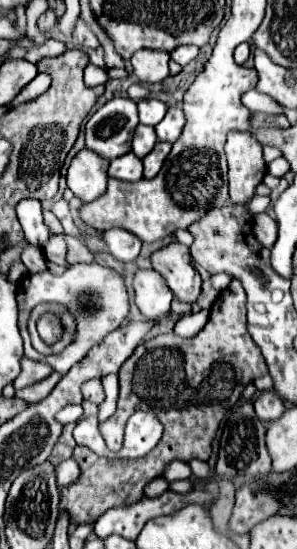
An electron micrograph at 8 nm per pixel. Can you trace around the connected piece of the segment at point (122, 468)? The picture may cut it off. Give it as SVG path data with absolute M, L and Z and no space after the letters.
M232 280L230 286L218 294L206 326L194 338L182 340L174 334L160 334L134 350L134 356L120 368L118 406L124 410L148 410L150 406L164 424L164 436L150 454L134 460L102 458L76 446L72 458L78 462L82 474L76 484L62 490L60 504L68 510L70 522L94 524L108 508L138 502L144 496L142 488L152 478L162 476L170 460L208 460L212 450L210 442L224 412L236 404L248 382L268 373L265 360L246 326L246 292L240 280Z

